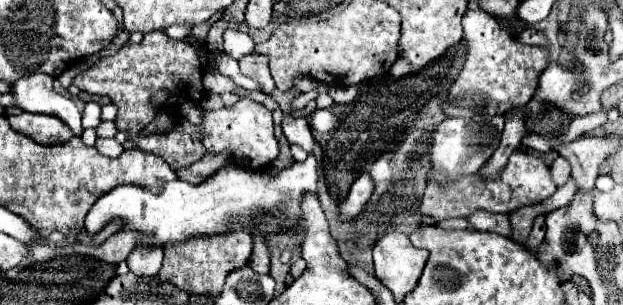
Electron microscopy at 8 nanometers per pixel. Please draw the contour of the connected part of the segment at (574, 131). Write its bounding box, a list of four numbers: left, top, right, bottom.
[558,114,606,143]

